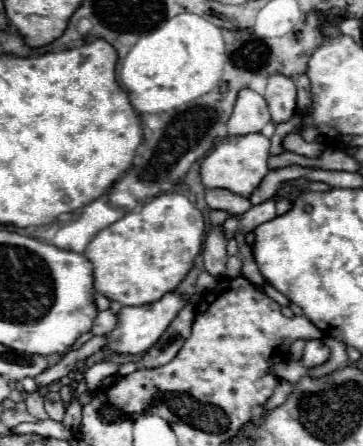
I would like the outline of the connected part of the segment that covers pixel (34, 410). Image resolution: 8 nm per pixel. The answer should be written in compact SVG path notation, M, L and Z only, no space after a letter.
M36 390L36 392L28 392L26 398L24 398L24 402L26 402L26 408L28 408L28 412L30 412L32 416L36 416L38 420L48 418L48 414L46 414L46 410L44 410L44 404L42 404L42 396L40 396L38 390Z

